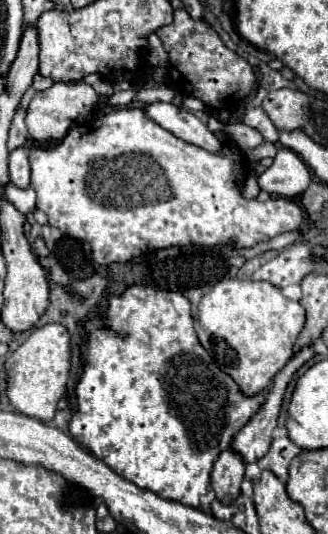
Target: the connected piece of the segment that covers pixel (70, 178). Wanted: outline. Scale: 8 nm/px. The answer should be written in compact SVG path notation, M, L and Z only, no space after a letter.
M111 109L111 113L101 115L99 119L95 119L93 123L85 123L85 125L75 125L69 129L67 137L57 143L55 147L39 147L33 145L29 147L29 163L31 163L31 187L37 191L37 209L41 209L47 217L49 217L49 225L61 229L63 233L69 233L77 239L89 241L91 249L93 249L93 257L99 265L107 267L111 263L127 263L133 257L139 257L143 253L155 251L155 249L167 249L167 247L175 247L175 245L189 245L189 243L199 243L199 245L217 245L217 243L235 243L237 247L251 247L257 241L267 241L279 233L285 231L295 231L301 221L303 221L303 209L293 201L293 199L285 199L285 197L277 197L277 199L269 199L265 203L261 201L247 201L241 197L241 191L237 187L237 179L241 183L241 177L237 177L237 163L239 157L235 153L235 149L231 151L229 147L221 153L209 153L197 145L191 145L179 137L175 137L173 133L165 131L161 125L157 125L153 119L147 117L147 113L143 109Z

